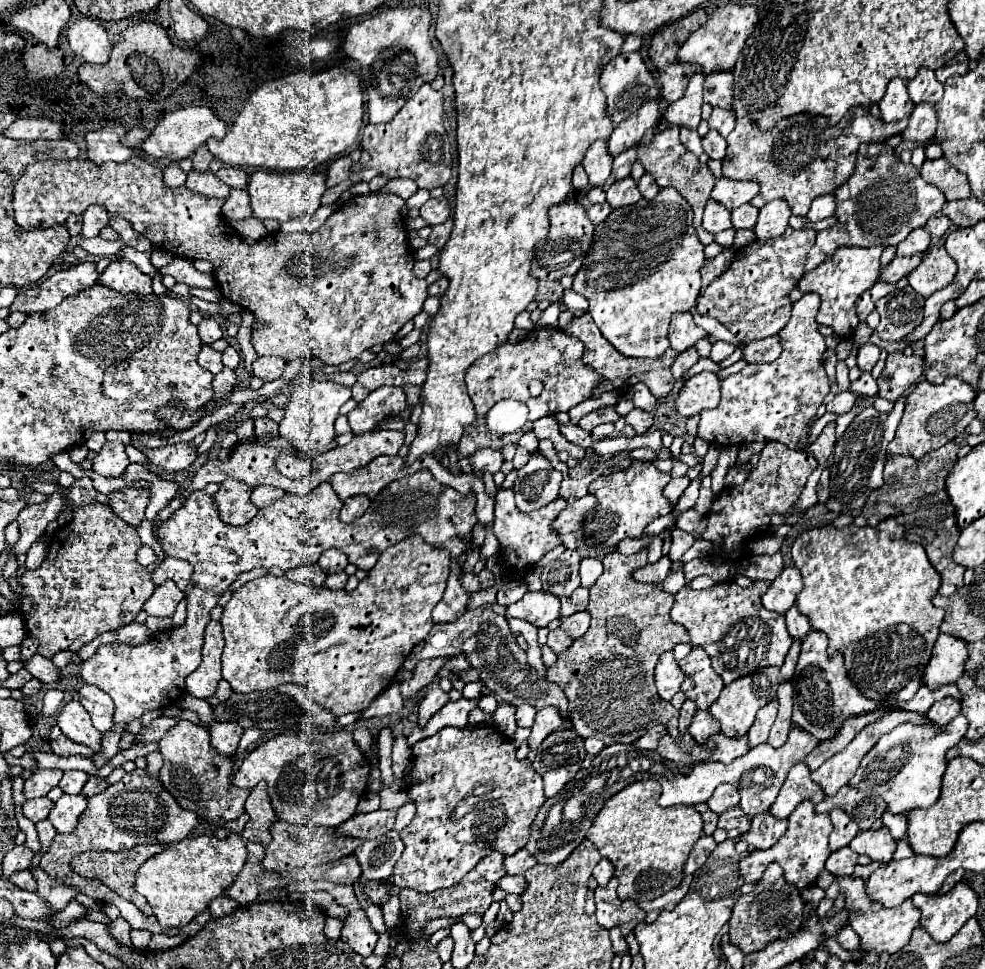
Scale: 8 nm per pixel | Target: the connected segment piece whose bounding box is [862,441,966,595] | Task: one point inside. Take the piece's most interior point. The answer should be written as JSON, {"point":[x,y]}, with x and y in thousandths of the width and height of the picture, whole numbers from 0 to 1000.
{"point":[928,510]}

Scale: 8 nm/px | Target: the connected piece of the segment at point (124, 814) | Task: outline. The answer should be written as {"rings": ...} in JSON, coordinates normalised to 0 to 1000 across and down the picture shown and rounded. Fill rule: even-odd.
{"rings":[[[136,794],[134,798],[128,798],[120,808],[108,812],[108,816],[95,820],[89,825],[87,837],[81,841],[79,851],[75,862],[57,862],[53,874],[43,882],[41,895],[51,903],[63,907],[63,911],[71,915],[79,915],[83,922],[91,924],[95,930],[102,932],[114,932],[122,938],[122,944],[134,955],[134,959],[148,959],[152,963],[169,963],[171,966],[188,963],[197,966],[205,960],[213,949],[212,938],[208,938],[194,953],[184,958],[164,957],[158,946],[148,946],[142,942],[138,934],[132,930],[124,928],[120,922],[116,922],[112,915],[108,915],[102,909],[95,907],[85,907],[77,903],[71,897],[71,886],[83,878],[89,876],[104,876],[104,878],[124,878],[124,876],[134,876],[144,870],[181,870],[193,862],[193,858],[203,849],[203,843],[195,837],[183,835],[179,825],[175,825],[173,818],[162,810],[158,802],[152,802],[150,796],[146,794]]]}

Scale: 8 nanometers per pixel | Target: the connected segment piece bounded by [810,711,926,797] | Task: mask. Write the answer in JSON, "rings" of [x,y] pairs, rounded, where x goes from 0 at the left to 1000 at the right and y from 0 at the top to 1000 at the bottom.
{"rings":[[[904,734],[904,738],[897,738],[891,742],[891,746],[885,746],[883,750],[877,750],[867,765],[847,781],[843,781],[837,789],[832,789],[828,796],[824,796],[824,806],[830,808],[839,822],[845,822],[851,818],[853,812],[857,812],[865,802],[875,785],[875,781],[889,769],[889,765],[910,748],[926,744],[926,746],[938,746],[940,740],[926,736],[926,734]]]}

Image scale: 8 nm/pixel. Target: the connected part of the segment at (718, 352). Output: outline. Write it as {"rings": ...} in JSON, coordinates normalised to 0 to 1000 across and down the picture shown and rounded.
{"rings":[[[727,352],[727,354],[723,356],[723,366],[721,366],[721,370],[723,370],[725,375],[731,375],[733,370],[741,368],[741,366],[743,366],[745,362],[747,362],[747,358],[745,358],[743,354],[735,354],[735,352]]]}

